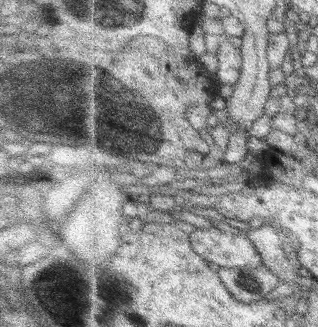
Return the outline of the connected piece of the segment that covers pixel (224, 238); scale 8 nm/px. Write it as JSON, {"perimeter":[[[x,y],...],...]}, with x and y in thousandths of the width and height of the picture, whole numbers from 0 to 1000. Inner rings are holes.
{"perimeter":[[[667,688],[660,697],[616,697],[601,713],[601,740],[623,777],[704,820],[830,810],[824,777],[811,771],[805,746],[792,740],[777,709],[711,713]]]}

